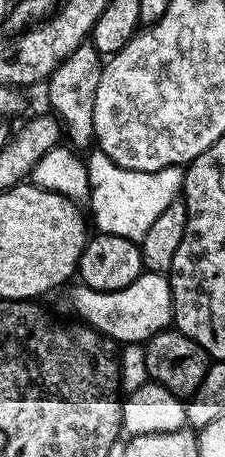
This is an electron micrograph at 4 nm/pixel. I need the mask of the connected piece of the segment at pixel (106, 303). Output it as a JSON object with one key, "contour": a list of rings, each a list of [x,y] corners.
{"contour":[[[143,272],[135,282],[128,284],[128,288],[116,292],[100,292],[81,284],[70,294],[70,302],[74,310],[79,314],[81,321],[94,330],[98,330],[106,337],[114,339],[115,343],[145,343],[153,334],[159,334],[171,325],[174,316],[174,305],[172,304],[172,292],[170,291],[170,279],[164,274],[151,274]]]}

